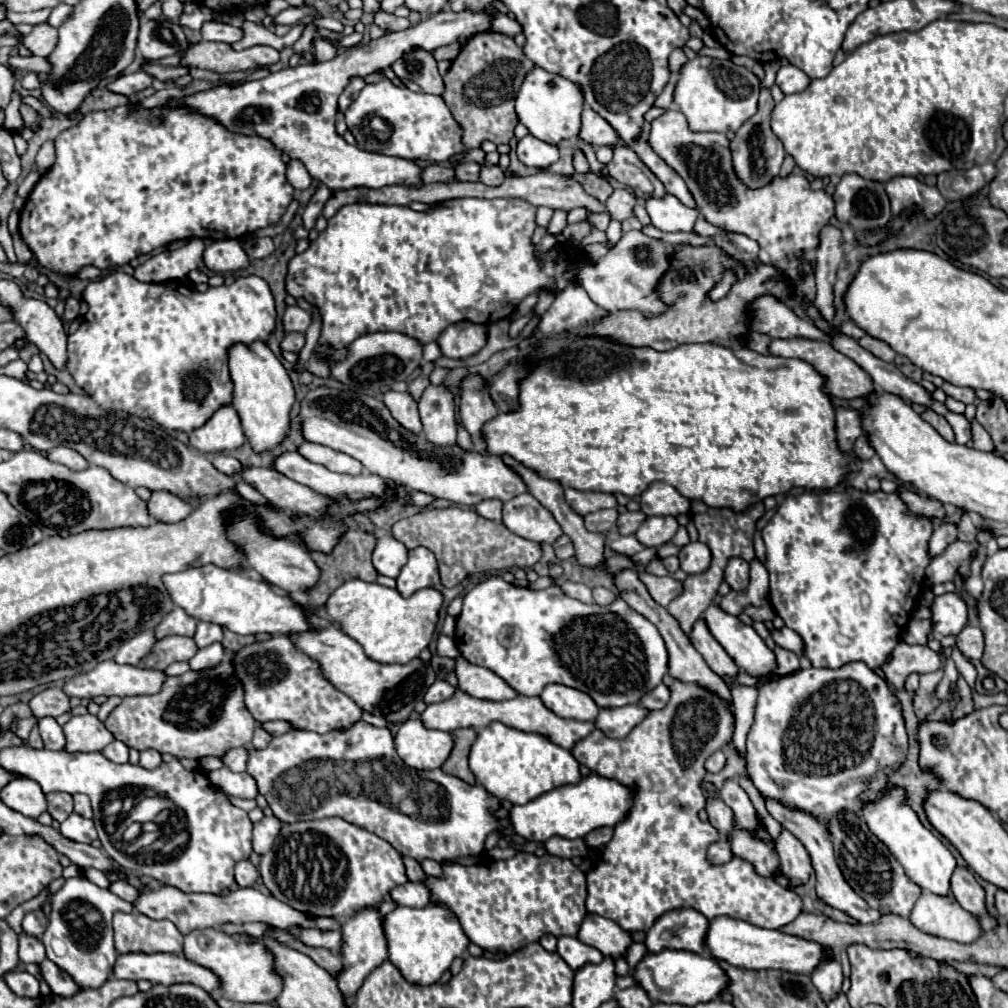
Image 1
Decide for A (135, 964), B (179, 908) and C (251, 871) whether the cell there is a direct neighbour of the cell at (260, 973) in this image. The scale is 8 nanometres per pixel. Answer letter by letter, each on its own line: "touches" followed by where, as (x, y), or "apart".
A: touches (205, 967)
B: touches (212, 927)
C: apart

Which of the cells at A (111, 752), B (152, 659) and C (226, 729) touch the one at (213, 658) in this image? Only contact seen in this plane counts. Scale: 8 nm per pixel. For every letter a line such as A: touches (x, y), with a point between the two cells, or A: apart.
A: apart
B: touches (193, 654)
C: touches (208, 668)

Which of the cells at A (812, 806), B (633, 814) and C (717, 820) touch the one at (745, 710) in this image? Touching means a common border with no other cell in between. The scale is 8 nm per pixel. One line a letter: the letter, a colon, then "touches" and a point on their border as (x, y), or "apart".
A: touches (753, 720)
B: touches (733, 726)
C: apart

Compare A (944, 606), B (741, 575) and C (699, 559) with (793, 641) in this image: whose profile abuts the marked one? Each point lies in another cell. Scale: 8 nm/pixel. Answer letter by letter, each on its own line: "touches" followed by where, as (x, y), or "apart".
A: apart
B: apart
C: apart

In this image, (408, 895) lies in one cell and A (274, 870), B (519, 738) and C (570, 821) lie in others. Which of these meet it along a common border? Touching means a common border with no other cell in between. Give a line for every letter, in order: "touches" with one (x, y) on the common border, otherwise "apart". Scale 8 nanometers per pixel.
A: touches (395, 886)
B: apart
C: apart

